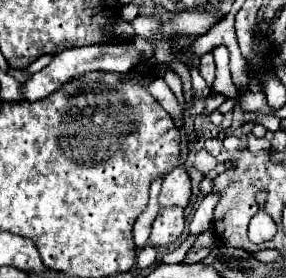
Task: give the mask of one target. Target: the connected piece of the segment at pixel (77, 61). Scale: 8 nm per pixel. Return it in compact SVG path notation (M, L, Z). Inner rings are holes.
M133 37L131 43L127 45L117 45L117 43L107 43L107 45L93 45L93 47L73 47L73 49L65 49L63 53L57 53L53 57L53 61L41 69L39 73L31 75L21 91L23 91L23 99L25 101L39 101L47 95L51 95L57 87L61 87L63 83L67 83L69 79L73 79L75 75L79 73L85 73L85 71L117 71L117 73L129 73L131 67L143 59L149 59L153 57L153 47L151 47L151 41L143 39L143 37Z

